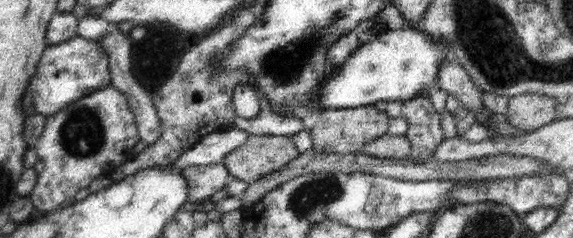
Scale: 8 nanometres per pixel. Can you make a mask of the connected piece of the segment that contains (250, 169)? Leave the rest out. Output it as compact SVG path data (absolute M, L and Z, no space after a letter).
M249 135L244 145L226 155L223 164L232 177L249 182L282 169L300 154L293 136Z

